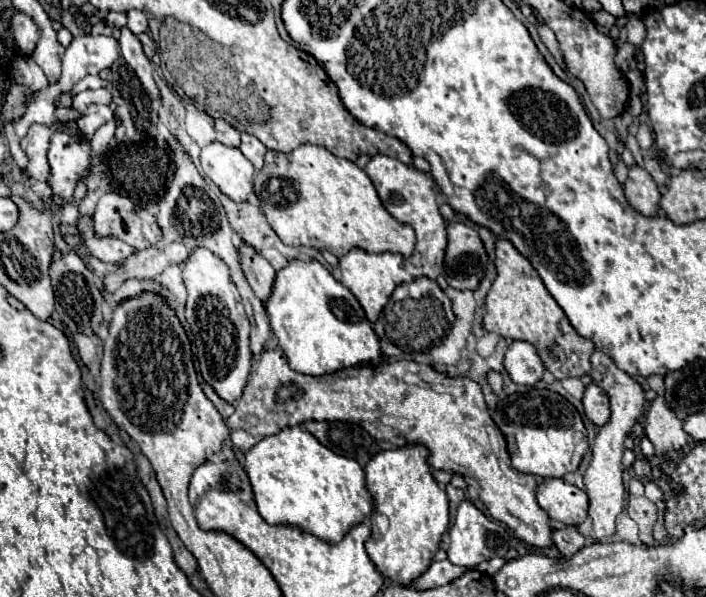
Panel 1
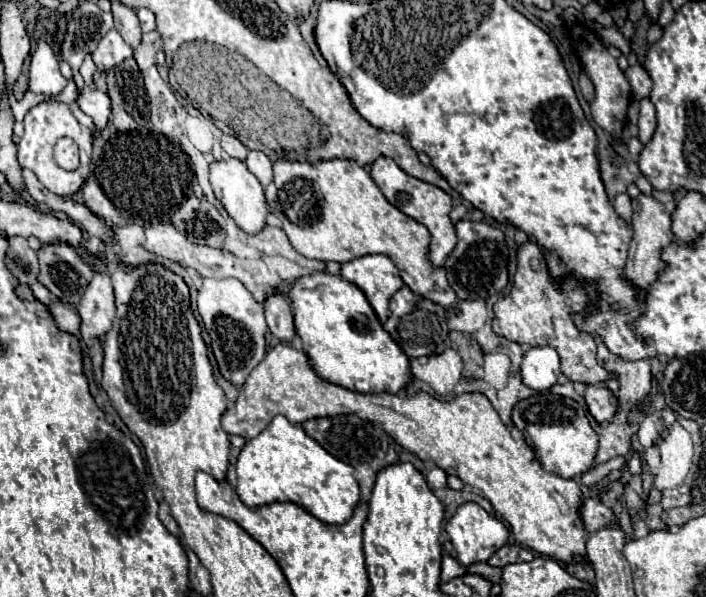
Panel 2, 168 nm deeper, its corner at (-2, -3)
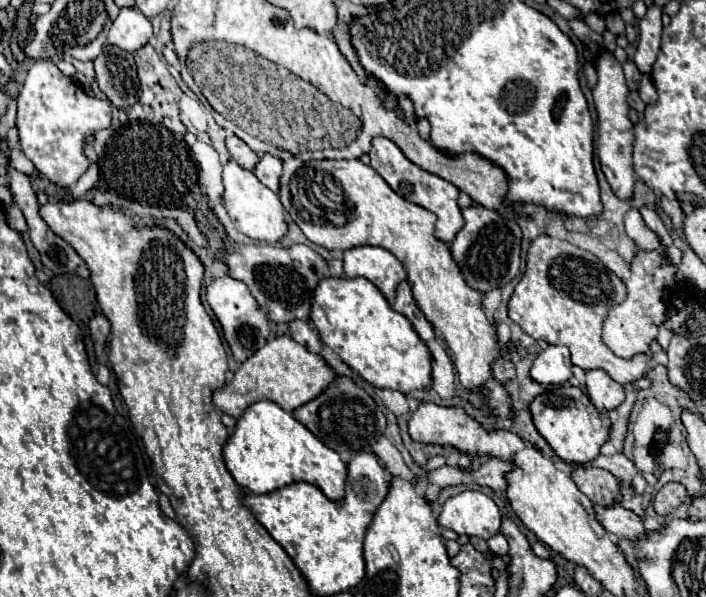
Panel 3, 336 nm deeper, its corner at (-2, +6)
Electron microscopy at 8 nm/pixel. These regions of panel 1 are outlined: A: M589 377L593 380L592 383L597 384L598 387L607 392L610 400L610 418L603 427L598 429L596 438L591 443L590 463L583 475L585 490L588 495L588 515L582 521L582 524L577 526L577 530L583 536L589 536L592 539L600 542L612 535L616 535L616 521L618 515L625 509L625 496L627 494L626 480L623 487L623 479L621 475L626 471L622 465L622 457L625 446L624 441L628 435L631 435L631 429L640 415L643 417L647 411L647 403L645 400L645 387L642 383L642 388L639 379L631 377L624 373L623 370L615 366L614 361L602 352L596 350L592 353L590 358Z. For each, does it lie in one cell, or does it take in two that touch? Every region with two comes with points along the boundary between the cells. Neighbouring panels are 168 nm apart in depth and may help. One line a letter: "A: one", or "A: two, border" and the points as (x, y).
A: one

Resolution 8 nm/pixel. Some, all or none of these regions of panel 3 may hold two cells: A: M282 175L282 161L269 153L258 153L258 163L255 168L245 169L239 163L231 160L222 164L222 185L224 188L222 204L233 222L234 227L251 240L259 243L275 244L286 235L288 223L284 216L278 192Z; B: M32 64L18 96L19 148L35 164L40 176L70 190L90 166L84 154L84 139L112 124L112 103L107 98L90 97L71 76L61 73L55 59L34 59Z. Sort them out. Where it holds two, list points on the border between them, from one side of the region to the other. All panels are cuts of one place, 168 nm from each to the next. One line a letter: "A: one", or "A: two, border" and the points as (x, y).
A: two, border (252, 169), (252, 172), (275, 192)
B: one

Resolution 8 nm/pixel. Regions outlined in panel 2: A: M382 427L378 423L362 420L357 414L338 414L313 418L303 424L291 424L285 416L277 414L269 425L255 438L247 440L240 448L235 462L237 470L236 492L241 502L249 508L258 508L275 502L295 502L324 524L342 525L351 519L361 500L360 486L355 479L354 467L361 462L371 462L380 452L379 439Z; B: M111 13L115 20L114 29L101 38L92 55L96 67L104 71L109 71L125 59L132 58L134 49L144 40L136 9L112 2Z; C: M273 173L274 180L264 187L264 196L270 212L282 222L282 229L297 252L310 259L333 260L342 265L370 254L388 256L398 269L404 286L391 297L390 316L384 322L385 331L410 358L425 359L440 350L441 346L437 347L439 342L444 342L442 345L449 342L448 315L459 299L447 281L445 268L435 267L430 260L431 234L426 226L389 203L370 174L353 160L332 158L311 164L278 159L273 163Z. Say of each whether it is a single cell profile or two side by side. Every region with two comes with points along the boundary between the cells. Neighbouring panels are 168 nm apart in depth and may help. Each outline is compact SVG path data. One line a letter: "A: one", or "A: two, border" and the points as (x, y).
A: two, border (300, 425), (306, 433), (333, 456), (354, 466)
B: two, border (114, 29), (123, 39), (133, 49)
C: two, border (404, 285), (418, 295), (438, 303), (448, 313)

